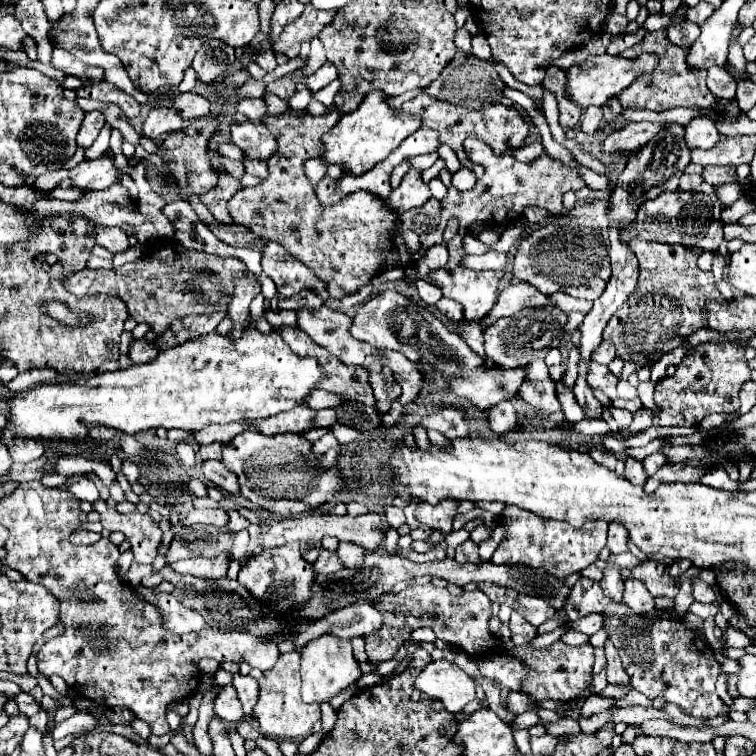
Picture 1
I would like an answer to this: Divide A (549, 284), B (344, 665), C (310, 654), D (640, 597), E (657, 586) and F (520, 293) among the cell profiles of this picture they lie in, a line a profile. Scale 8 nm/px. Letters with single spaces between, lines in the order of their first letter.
A
B C
D
E
F

